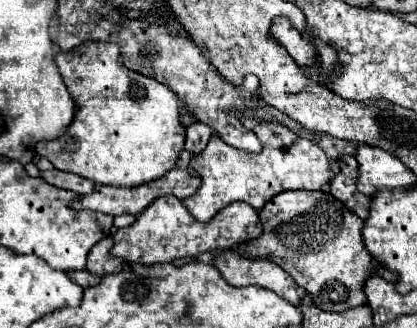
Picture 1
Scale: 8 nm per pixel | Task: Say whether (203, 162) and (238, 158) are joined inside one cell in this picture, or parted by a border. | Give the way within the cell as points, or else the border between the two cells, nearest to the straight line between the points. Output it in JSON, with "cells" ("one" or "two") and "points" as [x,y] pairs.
{"cells":"one","points":[[213,164]]}

